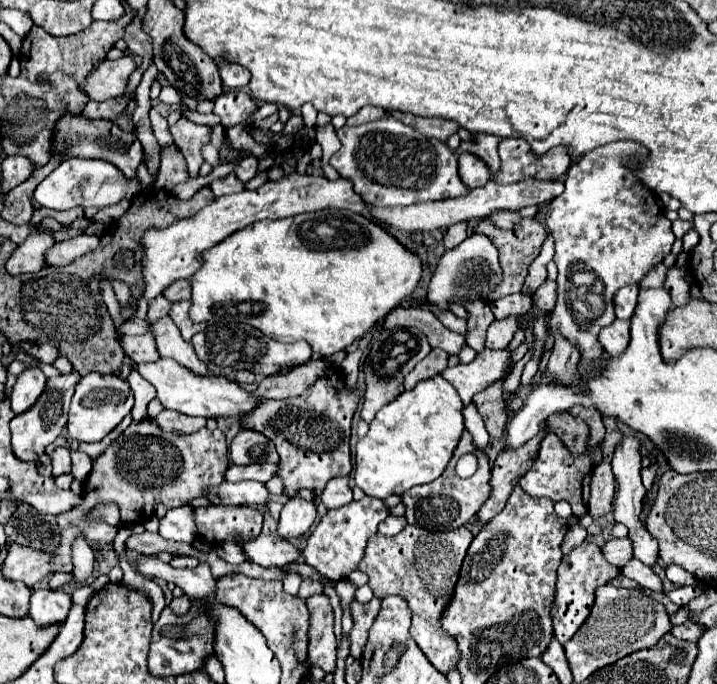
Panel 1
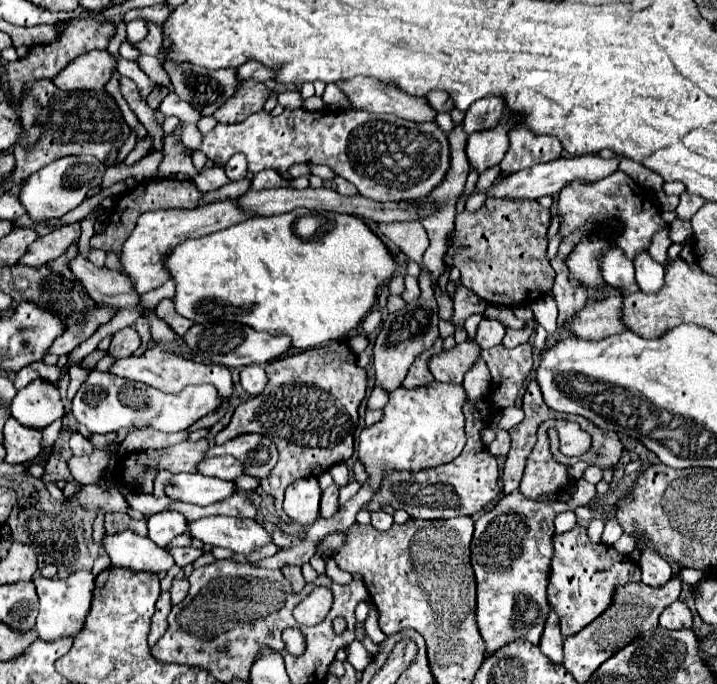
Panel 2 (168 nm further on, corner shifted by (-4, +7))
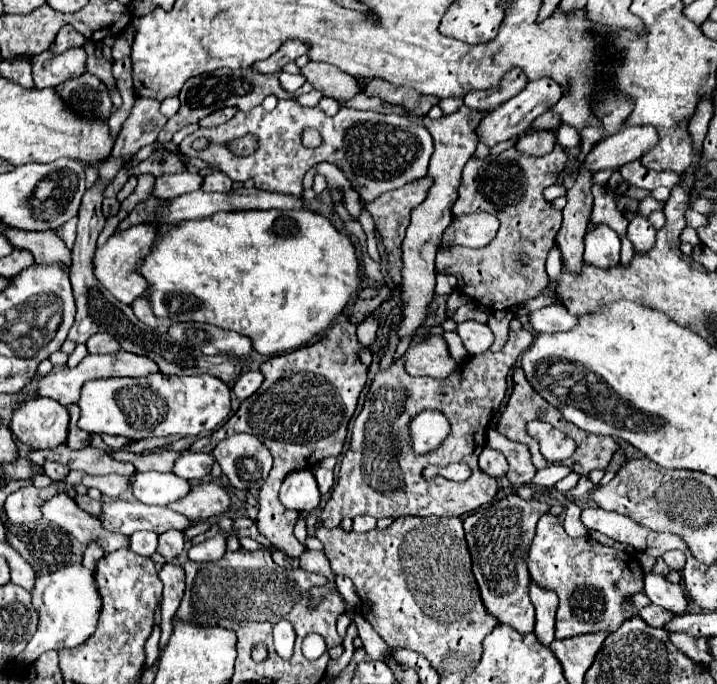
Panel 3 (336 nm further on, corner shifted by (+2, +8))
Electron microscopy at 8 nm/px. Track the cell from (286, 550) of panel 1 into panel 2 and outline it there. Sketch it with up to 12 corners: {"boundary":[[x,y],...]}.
{"boundary":[[208,516],[190,522],[202,542],[250,556],[272,536],[256,520]]}

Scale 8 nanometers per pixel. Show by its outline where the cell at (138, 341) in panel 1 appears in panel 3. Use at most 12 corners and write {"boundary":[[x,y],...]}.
{"boundary":[[96,333],[86,341],[88,353],[116,353],[112,335]]}

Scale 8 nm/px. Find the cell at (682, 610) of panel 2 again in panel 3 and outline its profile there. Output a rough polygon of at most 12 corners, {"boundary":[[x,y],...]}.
{"boundary":[[648,605],[640,617],[650,627],[662,627],[674,615],[662,607]]}

